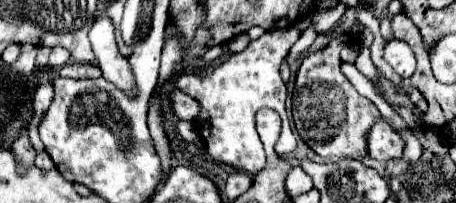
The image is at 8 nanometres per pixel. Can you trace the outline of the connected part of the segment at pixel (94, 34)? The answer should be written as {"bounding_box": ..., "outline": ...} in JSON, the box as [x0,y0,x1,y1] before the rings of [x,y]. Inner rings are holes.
{"bounding_box":[88,18,136,98],"outline":[[[98,18],[88,36],[94,48],[98,66],[102,70],[102,76],[108,82],[116,84],[120,90],[124,90],[130,98],[136,98],[136,84],[132,78],[132,68],[128,66],[128,60],[118,52],[112,20]]]}

